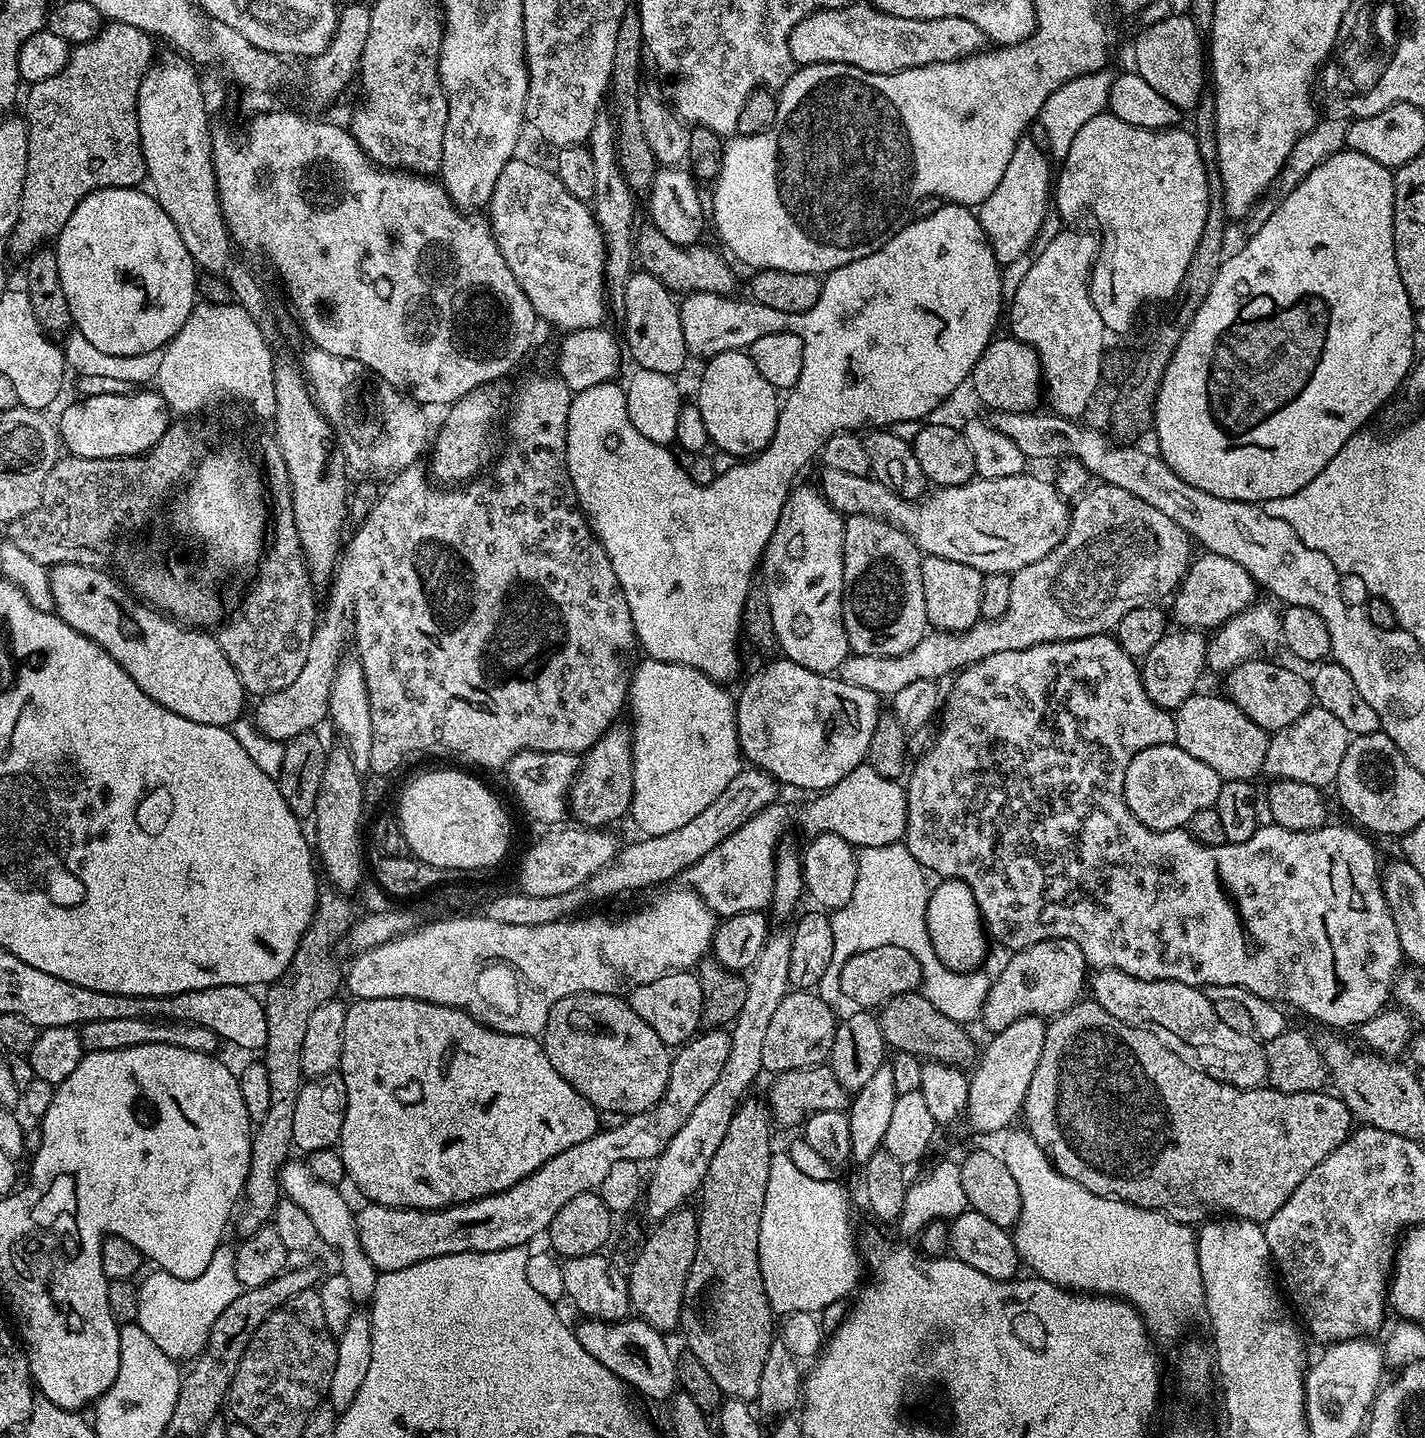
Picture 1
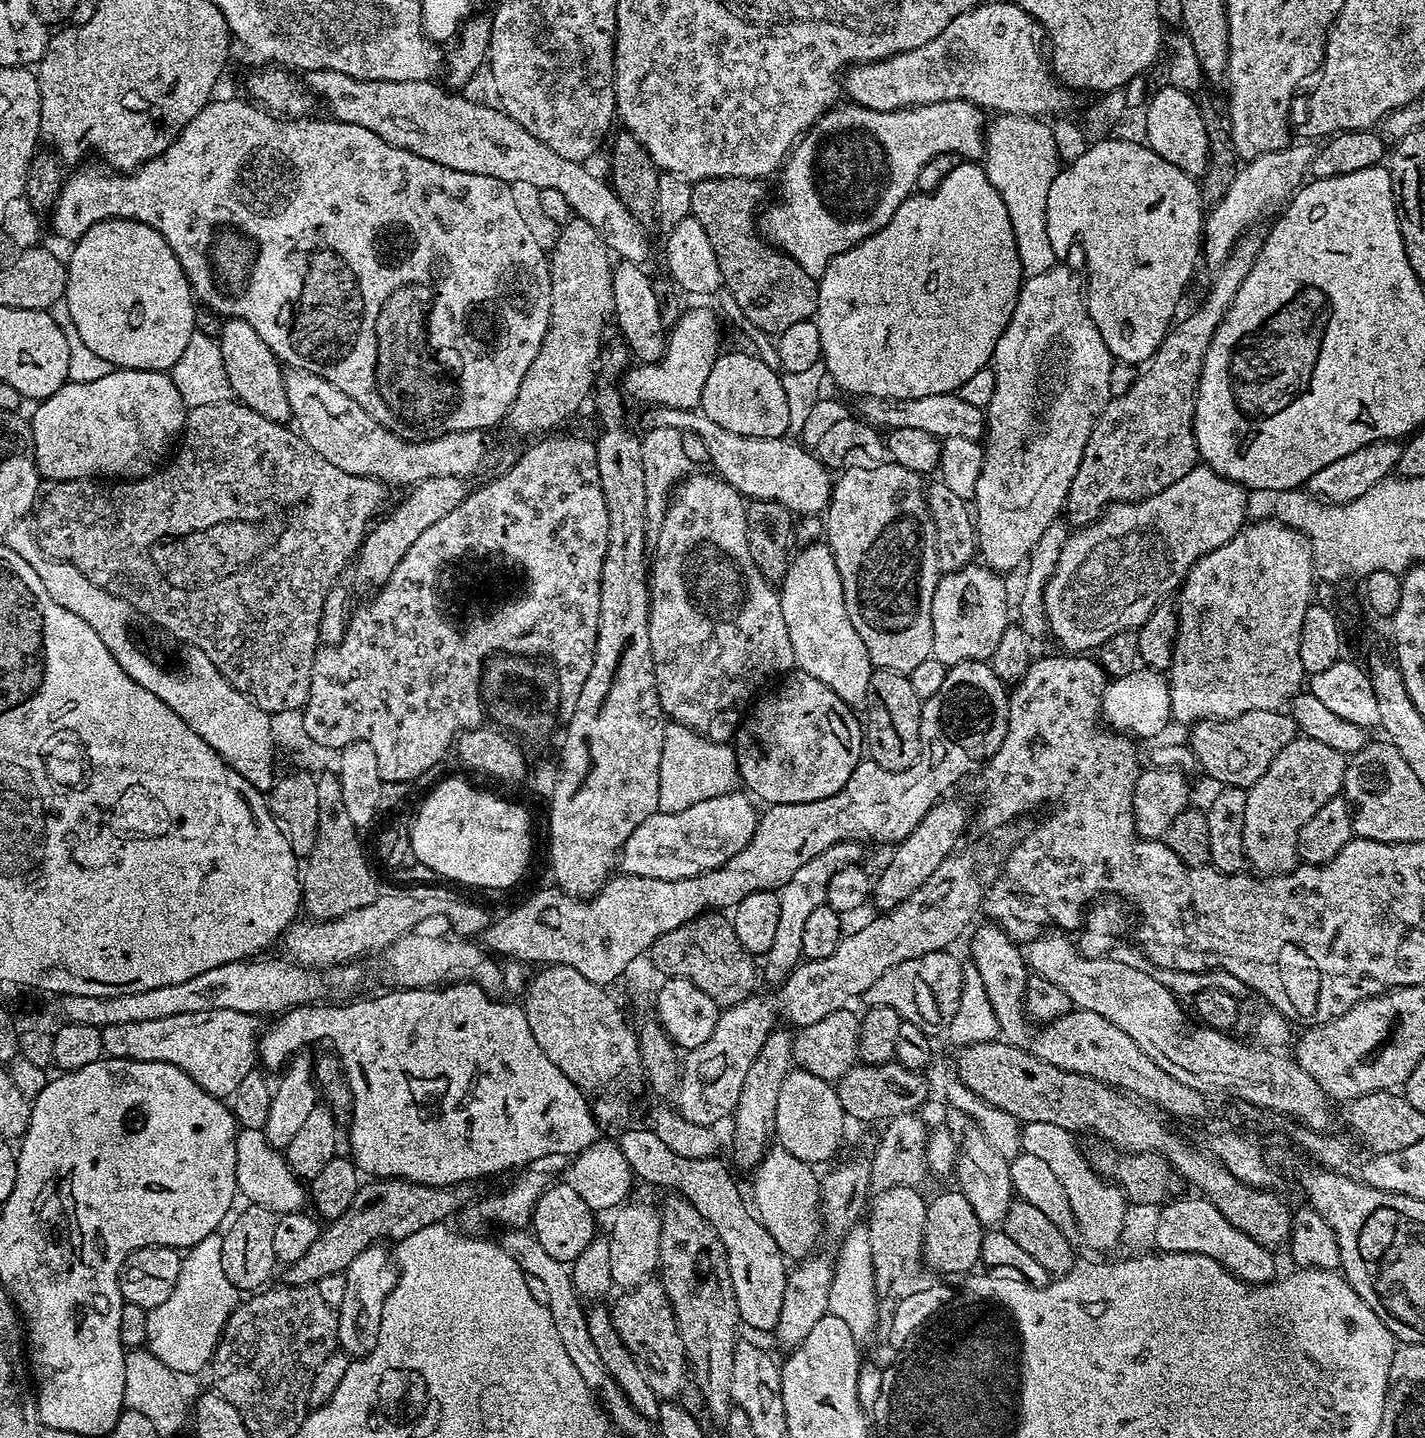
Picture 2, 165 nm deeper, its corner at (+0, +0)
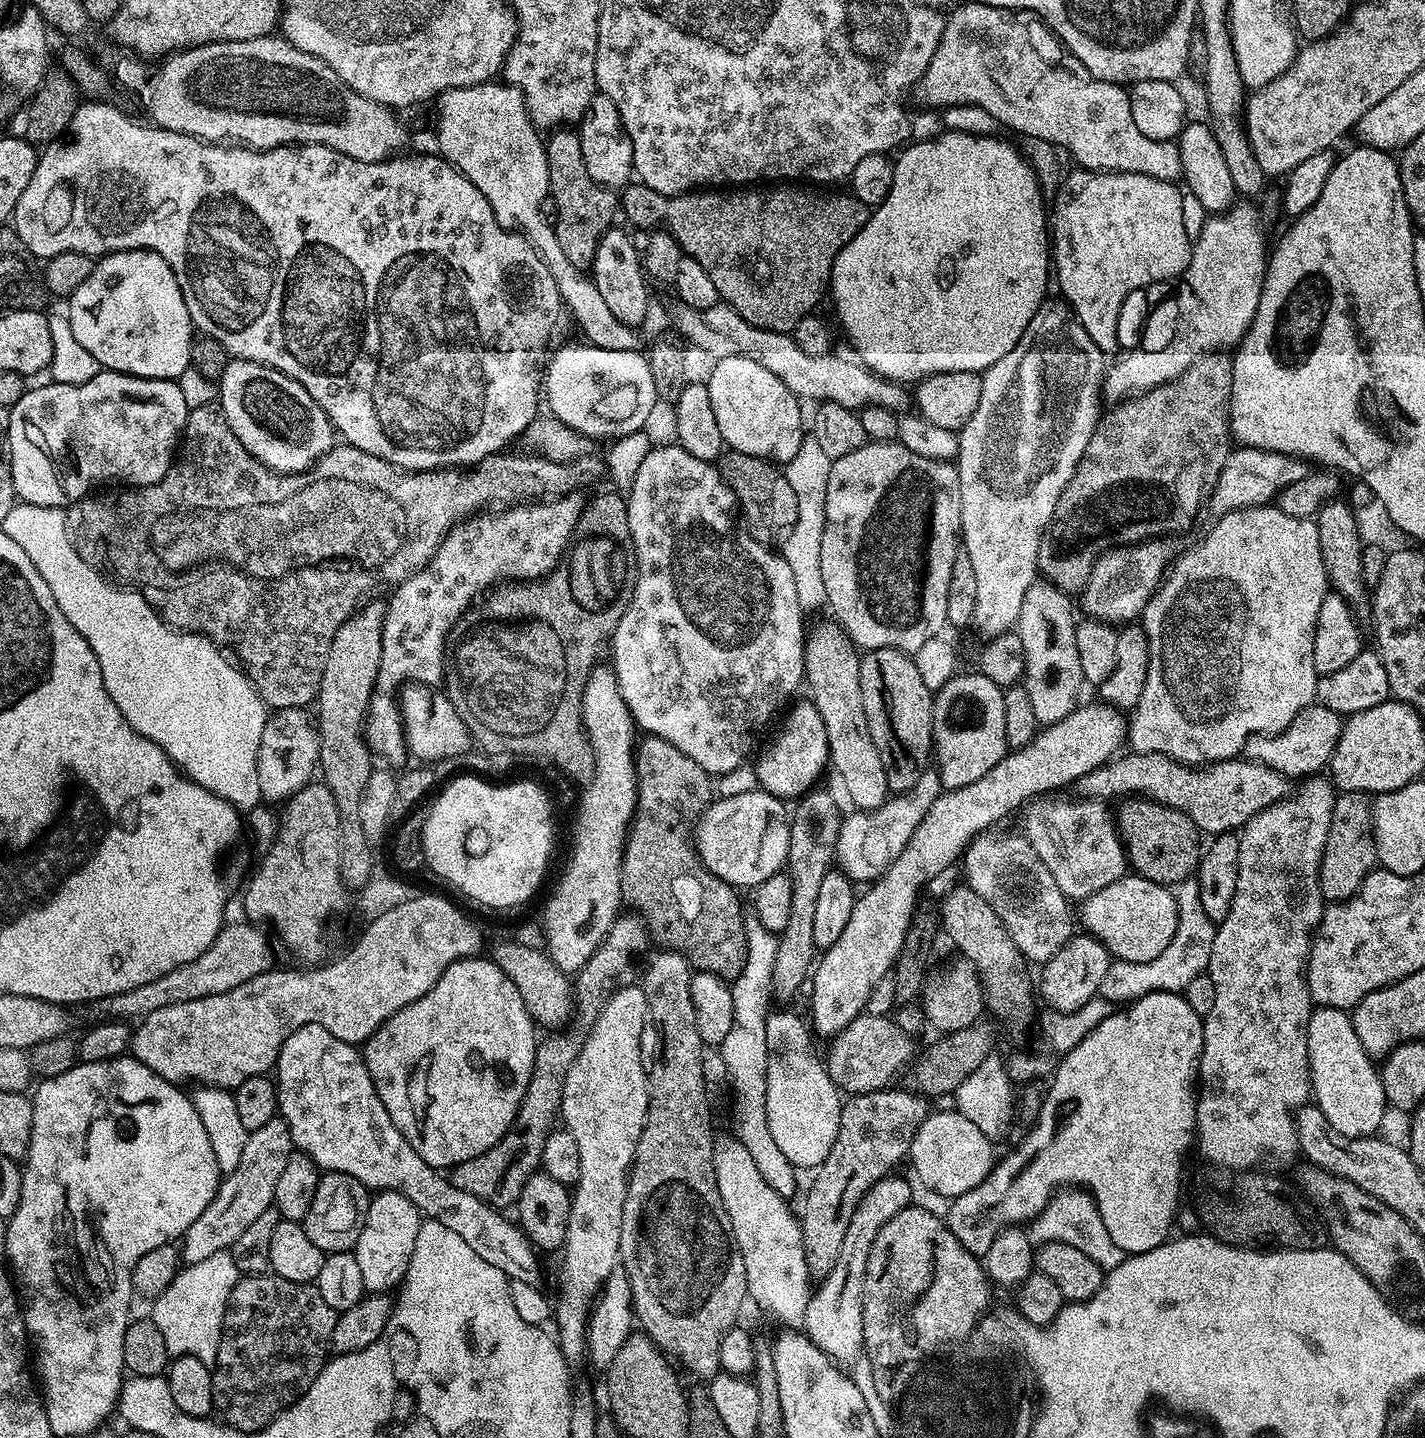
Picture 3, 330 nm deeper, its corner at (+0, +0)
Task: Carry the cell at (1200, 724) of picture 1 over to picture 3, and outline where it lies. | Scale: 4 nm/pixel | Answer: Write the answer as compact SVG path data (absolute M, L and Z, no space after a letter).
M1313 702L1303 708L1294 718L1294 722L1290 722L1290 726L1286 726L1281 732L1250 737L1244 743L1242 756L1243 759L1254 760L1289 778L1315 776L1321 770L1327 769L1328 761L1334 754L1334 746L1338 746L1342 729L1344 720L1338 713L1326 710L1326 706Z

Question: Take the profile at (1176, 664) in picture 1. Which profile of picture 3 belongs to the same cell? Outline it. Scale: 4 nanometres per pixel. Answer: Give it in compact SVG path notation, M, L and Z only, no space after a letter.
M1095 702L1096 704L1084 704L1081 703L1072 712L1062 718L1054 724L1050 724L1041 727L1037 731L1033 740L1022 748L1009 751L998 762L998 766L994 766L994 770L990 770L978 780L978 782L972 782L970 786L962 786L961 788L953 788L951 790L941 791L940 797L934 802L934 806L930 806L930 810L926 810L926 818L922 818L922 822L918 822L918 830L914 830L914 834L910 838L910 842L906 842L906 846L902 850L902 854L898 854L898 858L894 858L894 862L888 869L886 869L882 875L876 880L871 881L867 885L868 888L865 892L861 891L856 898L856 905L854 910L850 910L850 922L846 922L846 927L842 930L842 938L838 938L838 942L834 942L834 946L823 949L822 955L815 961L814 971L810 976L810 988L812 984L812 1016L810 1015L810 1027L817 1037L825 1036L825 1038L831 1038L837 1036L842 1030L846 1030L846 1026L850 1026L850 1022L854 1022L854 1018L858 1018L867 1009L868 999L870 994L874 994L874 986L878 986L878 982L882 982L884 976L889 975L893 971L893 965L900 958L900 951L904 949L904 939L908 933L909 928L912 926L912 915L916 913L916 906L921 899L924 887L931 882L935 876L940 876L952 863L959 861L964 855L965 848L968 847L968 843L972 841L976 836L979 836L981 832L987 832L996 824L999 820L1004 820L1012 811L1023 809L1030 801L1035 798L1039 798L1045 794L1056 794L1064 787L1075 785L1078 778L1082 778L1086 774L1090 774L1090 770L1100 768L1106 763L1109 763L1121 751L1120 747L1125 747L1126 737L1128 734L1128 720L1125 713L1119 708L1113 708L1112 705L1103 702Z

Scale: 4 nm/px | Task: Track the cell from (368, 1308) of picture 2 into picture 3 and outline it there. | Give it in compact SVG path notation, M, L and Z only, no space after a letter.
M380 1190L369 1199L366 1226L362 1234L358 1234L354 1249L362 1270L365 1293L391 1293L397 1286L403 1285L410 1258L414 1254L414 1242L418 1242L421 1219L422 1214L414 1202L400 1192Z

